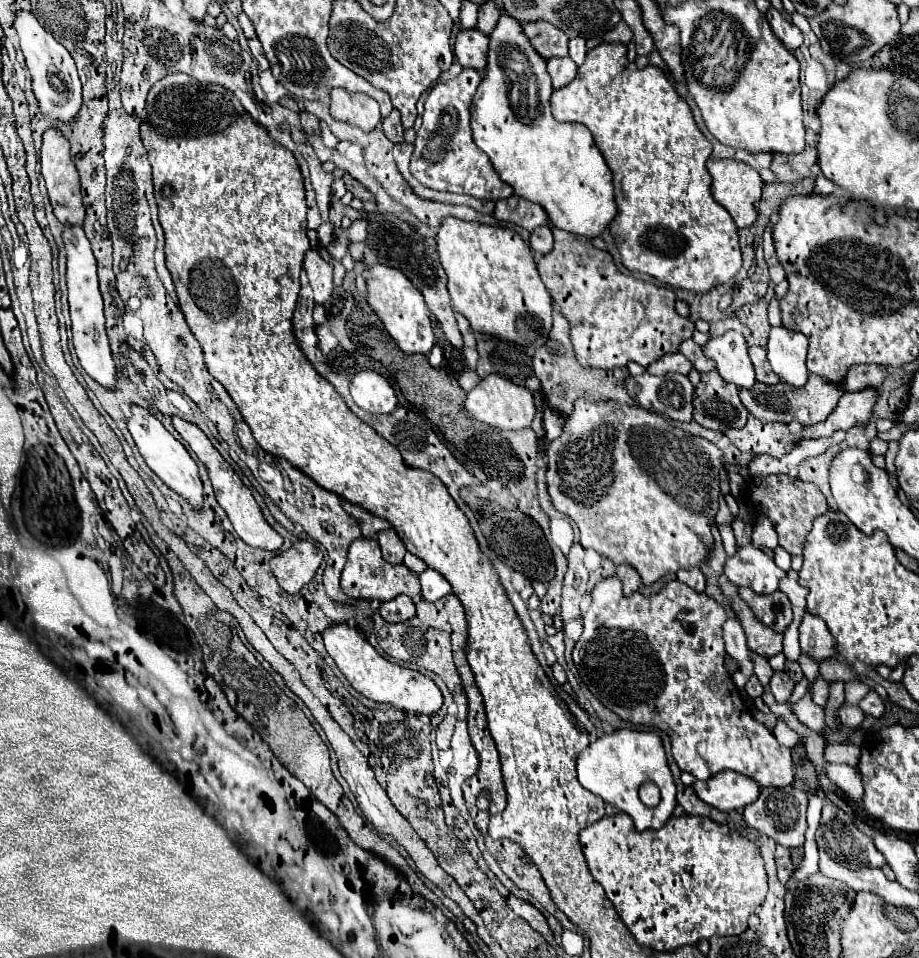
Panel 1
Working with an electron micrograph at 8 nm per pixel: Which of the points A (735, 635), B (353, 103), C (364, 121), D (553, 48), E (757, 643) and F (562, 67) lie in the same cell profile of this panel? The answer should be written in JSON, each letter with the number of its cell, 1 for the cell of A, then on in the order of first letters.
{"A":1,"B":2,"C":2,"D":3,"E":4,"F":5}

